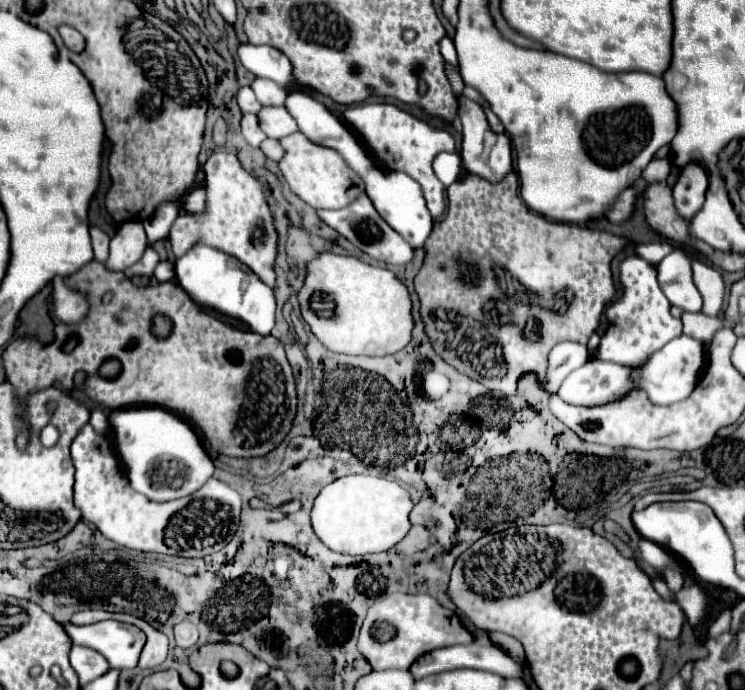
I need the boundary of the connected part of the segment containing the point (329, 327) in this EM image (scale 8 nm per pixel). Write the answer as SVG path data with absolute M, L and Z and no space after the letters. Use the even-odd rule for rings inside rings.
M321 252L317 258L313 258L307 264L307 274L305 282L297 294L299 304L301 304L301 316L309 324L311 332L319 338L319 342L329 348L331 352L339 354L355 354L351 352L357 346L357 354L365 356L385 356L385 354L395 354L399 352L409 340L411 340L411 328L413 328L413 318L411 318L411 300L407 288L395 278L393 272L385 268L375 268L371 264L365 264L353 256L339 256L333 252ZM327 298L333 300L335 308L333 314L329 316L319 312L319 302L325 302Z

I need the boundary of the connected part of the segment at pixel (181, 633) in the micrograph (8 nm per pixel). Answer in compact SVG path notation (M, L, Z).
M181 622L175 626L175 640L177 640L177 646L181 648L191 648L199 638L199 632L197 628L191 624L191 622Z

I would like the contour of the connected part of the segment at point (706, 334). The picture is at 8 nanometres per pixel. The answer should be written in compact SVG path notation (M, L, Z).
M685 312L681 316L681 320L683 320L683 332L691 334L699 342L709 342L719 328L729 326L729 322L725 322L725 318L721 318L721 316L711 318L701 312Z

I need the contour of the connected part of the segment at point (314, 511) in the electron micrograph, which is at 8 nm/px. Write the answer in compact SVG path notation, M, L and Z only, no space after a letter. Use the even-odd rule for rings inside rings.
M353 474L333 480L321 488L311 508L311 526L317 538L331 550L341 554L371 554L393 548L409 532L409 512L413 502L409 492L397 482Z

